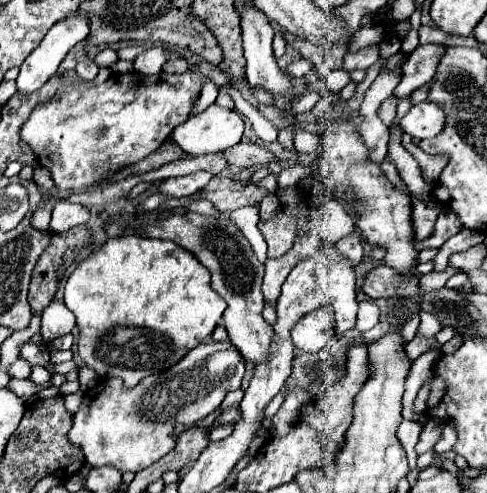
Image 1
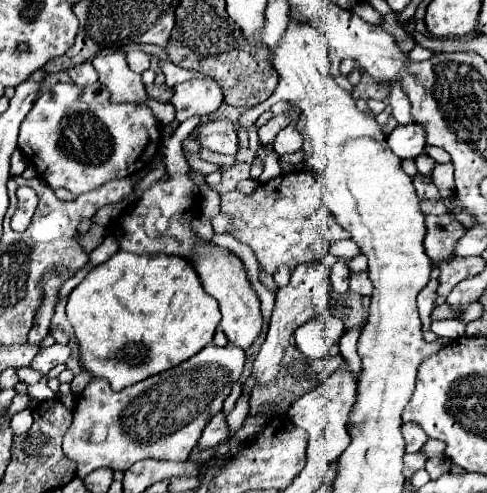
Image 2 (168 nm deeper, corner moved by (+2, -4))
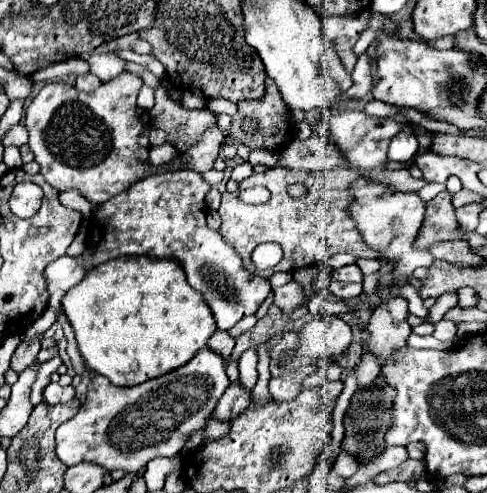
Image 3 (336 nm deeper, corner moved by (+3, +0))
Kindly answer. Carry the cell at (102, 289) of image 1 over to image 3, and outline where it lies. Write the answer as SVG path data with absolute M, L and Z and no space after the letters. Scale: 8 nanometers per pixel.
M136 256L136 258L116 258L116 260L108 260L106 264L100 264L98 268L92 268L90 272L86 272L84 280L80 284L76 284L72 290L66 292L66 296L62 298L62 310L68 318L68 322L72 324L72 330L74 330L74 336L76 336L76 342L78 342L78 350L84 358L84 364L88 370L96 372L96 374L102 374L106 376L114 386L134 386L134 384L142 384L146 380L152 380L152 378L158 378L162 374L168 374L176 368L180 368L182 364L190 362L194 358L194 354L198 350L202 350L208 342L208 338L216 332L216 322L212 318L212 312L208 310L208 304L202 300L200 292L192 290L192 286L186 282L184 278L184 270L178 262L174 260L154 260L154 258L148 258L148 256Z

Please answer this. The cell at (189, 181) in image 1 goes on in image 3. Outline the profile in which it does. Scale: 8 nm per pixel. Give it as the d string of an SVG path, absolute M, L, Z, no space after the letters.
M188 170L152 174L136 182L130 190L98 206L90 222L90 242L78 256L82 266L90 270L120 256L176 258L186 272L188 284L198 290L204 302L210 306L216 326L228 332L244 316L254 314L272 288L268 280L252 276L242 266L242 260L234 248L228 246L216 230L206 226L208 192L210 184L200 174Z

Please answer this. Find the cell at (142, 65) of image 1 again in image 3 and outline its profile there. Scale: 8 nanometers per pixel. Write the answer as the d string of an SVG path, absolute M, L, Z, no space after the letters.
M142 86L140 94L138 94L138 106L142 110L152 110L152 106L154 106L154 90L150 86Z

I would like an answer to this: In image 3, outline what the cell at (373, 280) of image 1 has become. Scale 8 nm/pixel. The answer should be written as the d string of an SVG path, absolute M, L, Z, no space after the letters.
M352 264L352 266L342 266L338 270L332 270L330 278L336 282L362 282L362 272L356 264Z

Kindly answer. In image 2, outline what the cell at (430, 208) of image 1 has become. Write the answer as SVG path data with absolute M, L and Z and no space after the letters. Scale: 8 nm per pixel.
M451 214L443 216L425 216L425 252L431 260L445 260L453 254L453 246L457 238L461 238L467 230L451 218Z

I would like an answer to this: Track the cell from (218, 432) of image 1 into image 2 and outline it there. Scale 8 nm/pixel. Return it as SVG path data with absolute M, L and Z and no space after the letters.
M241 396L235 404L235 410L227 416L227 426L229 426L229 436L235 436L235 432L243 426L243 420L249 410L249 396Z

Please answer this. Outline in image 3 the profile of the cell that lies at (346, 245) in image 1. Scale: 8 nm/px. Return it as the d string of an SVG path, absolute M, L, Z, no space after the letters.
M330 282L328 290L340 298L340 300L350 300L350 298L356 298L362 294L362 286L360 284L338 284L338 282Z

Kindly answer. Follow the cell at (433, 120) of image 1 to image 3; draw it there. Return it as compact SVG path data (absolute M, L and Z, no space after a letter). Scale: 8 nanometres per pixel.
M410 130L400 132L398 136L392 138L390 148L388 148L388 160L392 162L408 162L418 150L418 140Z

